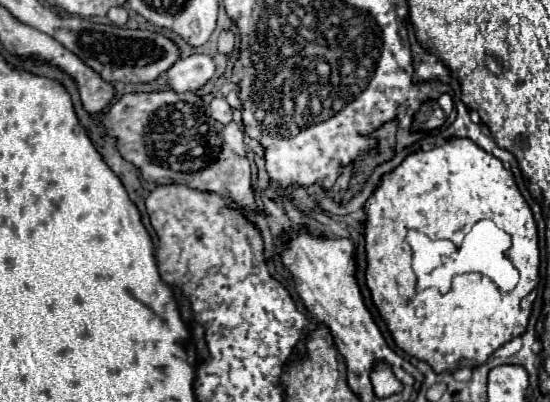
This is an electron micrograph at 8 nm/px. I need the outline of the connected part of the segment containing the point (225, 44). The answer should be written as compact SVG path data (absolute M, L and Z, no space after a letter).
M220 33L220 37L218 37L218 51L222 55L230 57L232 49L234 49L234 33Z

